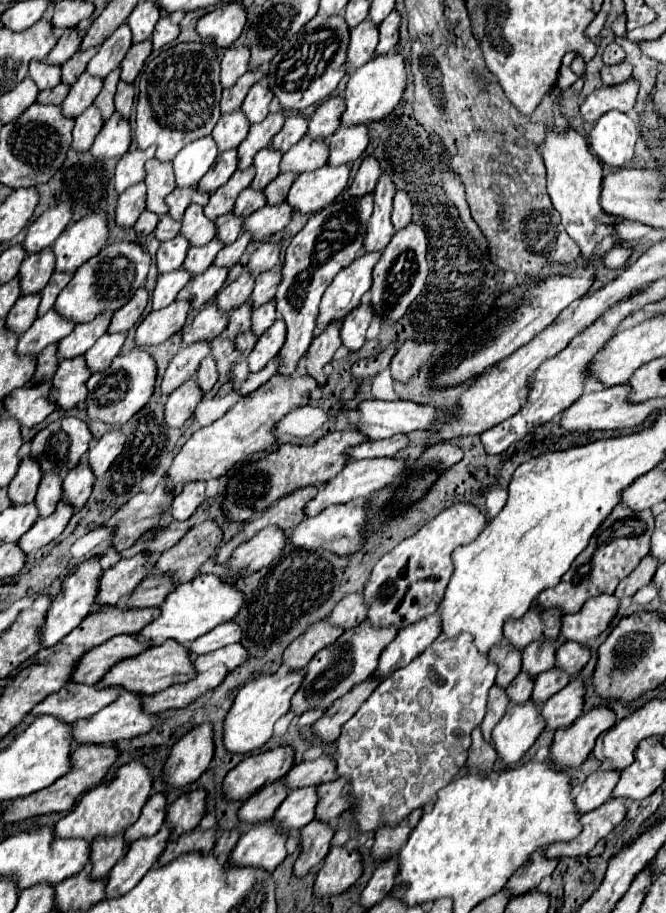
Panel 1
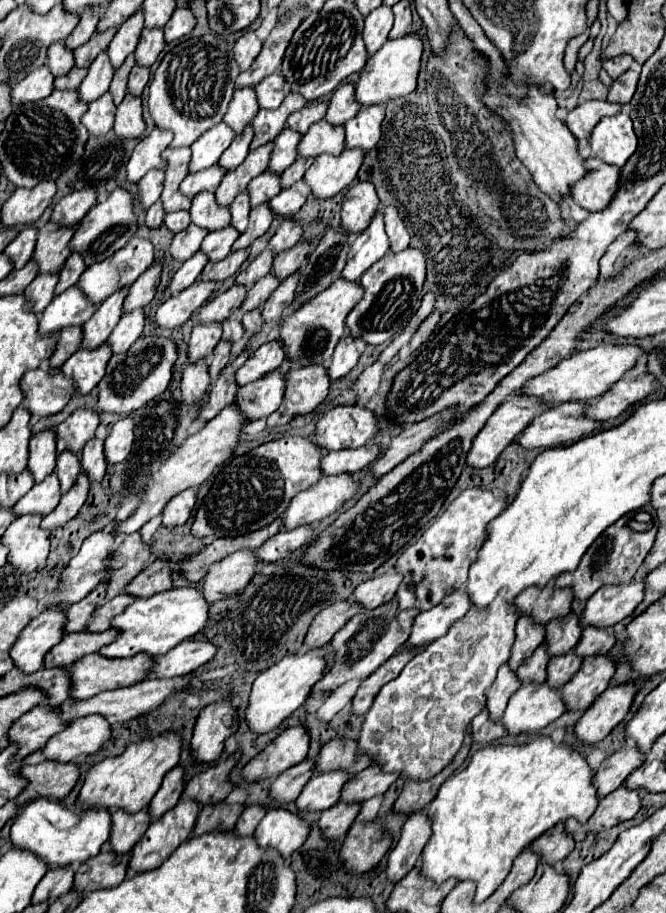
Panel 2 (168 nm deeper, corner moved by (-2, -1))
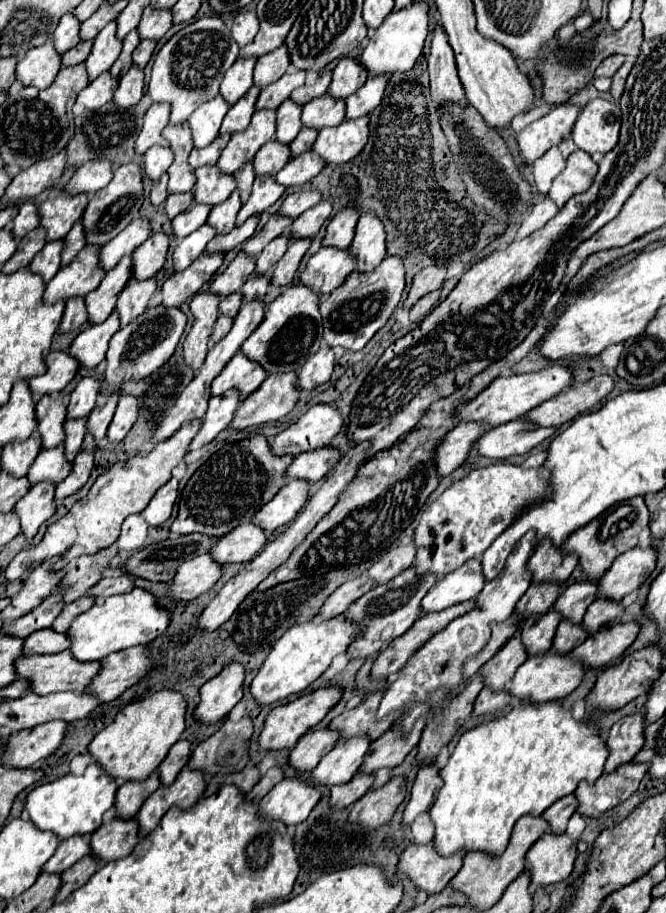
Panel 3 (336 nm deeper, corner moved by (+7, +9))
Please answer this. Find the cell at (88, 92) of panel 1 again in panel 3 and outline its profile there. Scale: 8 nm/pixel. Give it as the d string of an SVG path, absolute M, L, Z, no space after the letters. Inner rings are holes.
M115 21L107 23L99 31L99 35L93 39L93 49L91 49L89 57L85 59L85 69L87 69L89 81L93 81L97 75L109 71L113 61L121 53L121 41L115 39L115 27L117 27Z

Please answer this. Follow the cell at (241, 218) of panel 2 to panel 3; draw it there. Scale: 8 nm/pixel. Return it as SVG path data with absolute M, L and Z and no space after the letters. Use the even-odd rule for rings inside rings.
M251 163L249 165L243 165L235 175L235 183L237 183L237 189L239 189L239 195L241 195L241 203L247 203L249 195L251 195L251 185L253 185L253 169L251 169Z

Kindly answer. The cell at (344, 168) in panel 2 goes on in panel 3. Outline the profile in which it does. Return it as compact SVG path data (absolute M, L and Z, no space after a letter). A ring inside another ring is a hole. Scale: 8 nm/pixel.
M367 117L357 121L343 121L337 129L321 129L313 143L313 153L319 153L327 165L349 163L369 139Z

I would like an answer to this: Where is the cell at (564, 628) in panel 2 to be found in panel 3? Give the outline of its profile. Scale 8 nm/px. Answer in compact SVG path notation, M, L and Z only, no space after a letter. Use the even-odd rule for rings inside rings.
M583 581L573 583L561 591L557 601L553 603L553 611L561 615L561 619L569 619L571 623L581 623L585 609L595 601L597 585Z

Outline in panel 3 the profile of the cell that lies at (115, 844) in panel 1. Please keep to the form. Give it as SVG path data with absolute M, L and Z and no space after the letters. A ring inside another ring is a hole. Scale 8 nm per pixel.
M157 771L149 775L145 781L135 781L135 783L123 783L117 789L115 795L115 817L119 819L131 819L137 815L145 799L159 787L159 775Z

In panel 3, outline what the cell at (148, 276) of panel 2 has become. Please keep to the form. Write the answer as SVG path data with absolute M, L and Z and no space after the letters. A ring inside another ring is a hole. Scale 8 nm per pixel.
M165 233L151 235L135 253L133 253L133 279L145 281L153 277L165 263L169 249L169 239Z

